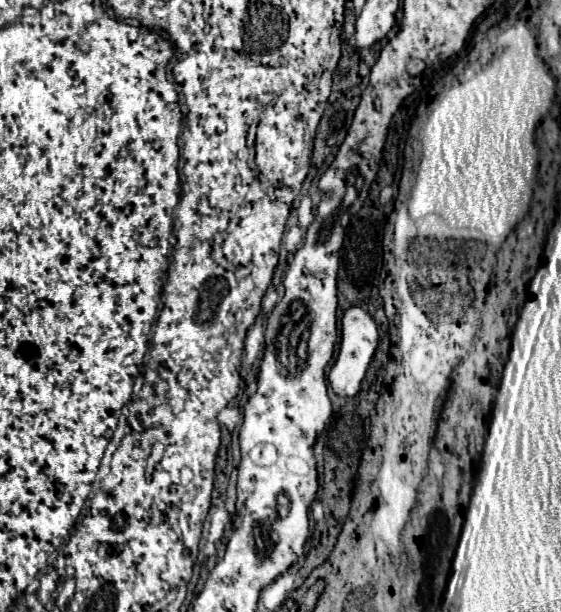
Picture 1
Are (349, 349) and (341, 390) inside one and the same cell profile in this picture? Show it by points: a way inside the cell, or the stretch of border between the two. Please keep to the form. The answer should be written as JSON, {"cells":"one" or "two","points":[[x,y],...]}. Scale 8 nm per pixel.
{"cells":"one","points":[[345,357]]}

